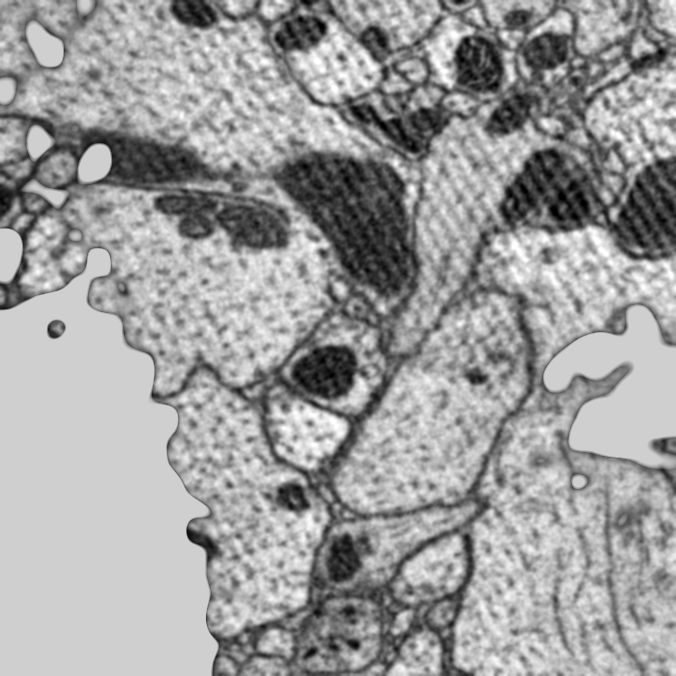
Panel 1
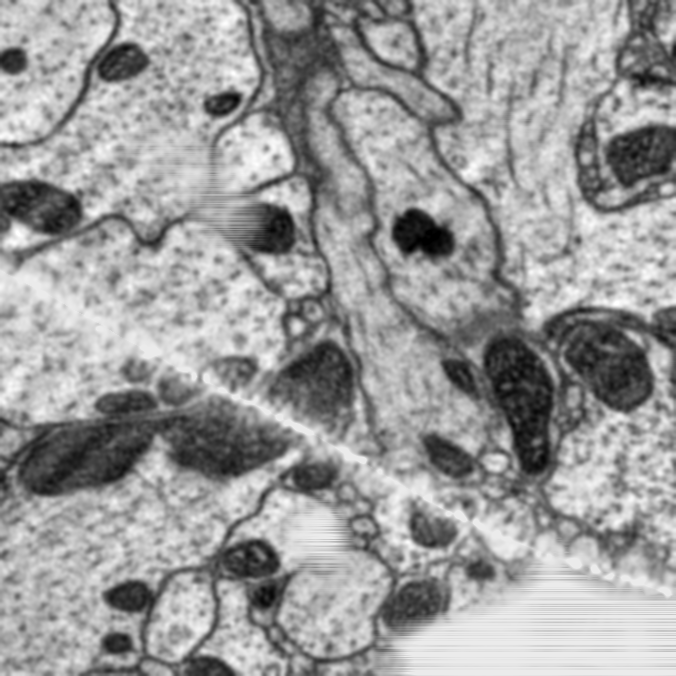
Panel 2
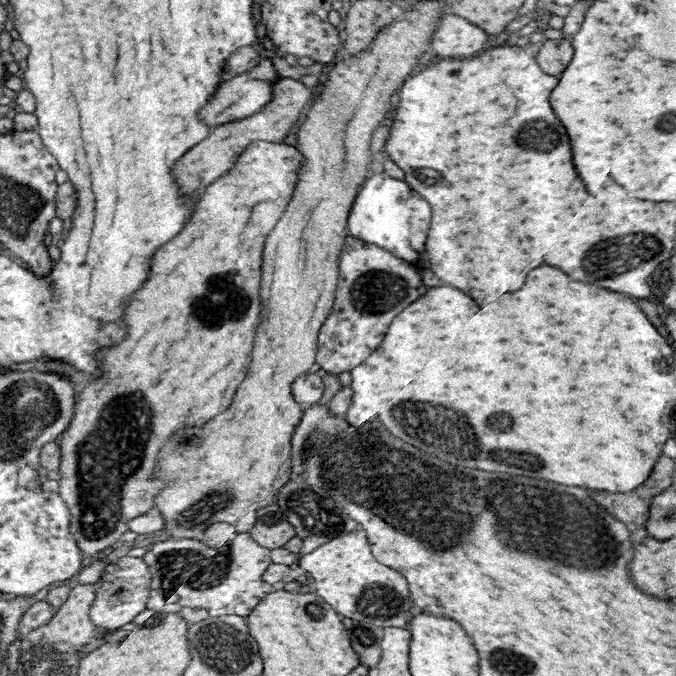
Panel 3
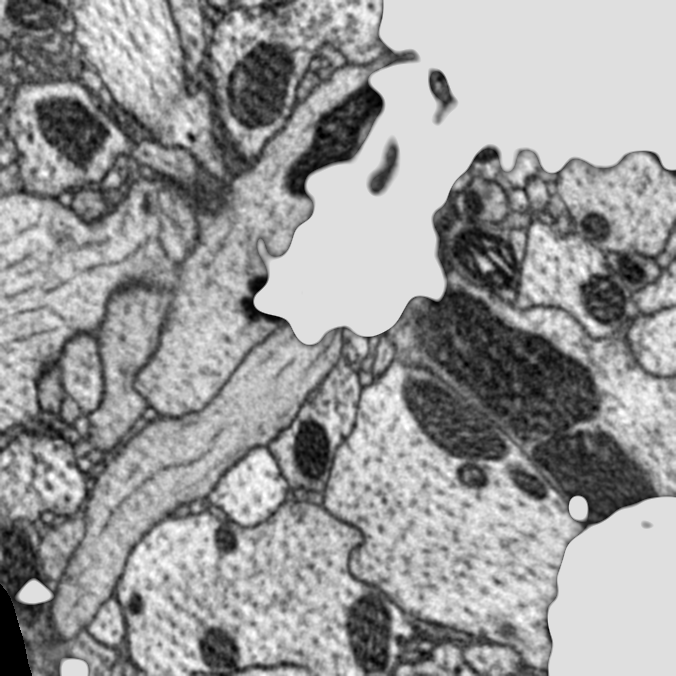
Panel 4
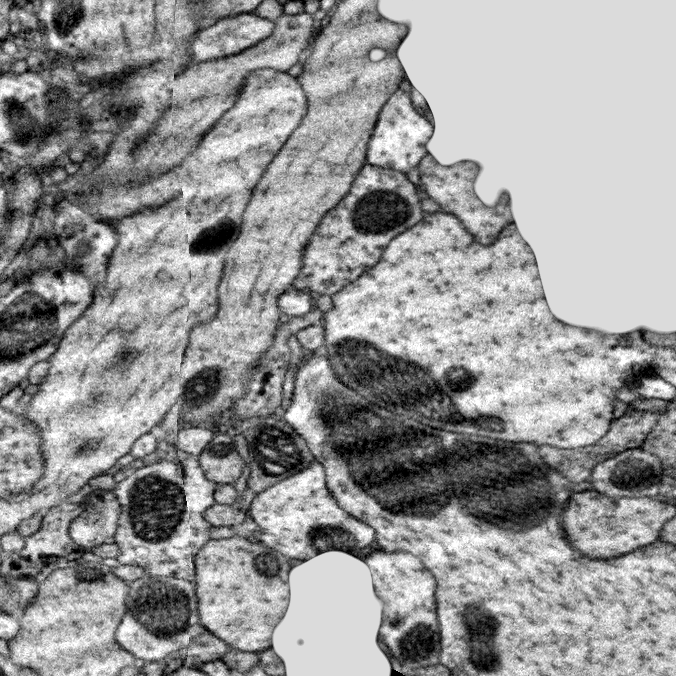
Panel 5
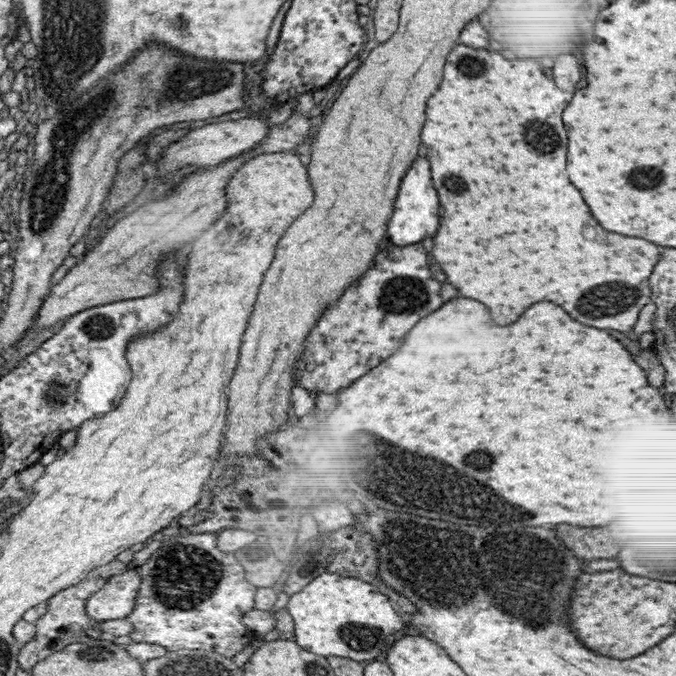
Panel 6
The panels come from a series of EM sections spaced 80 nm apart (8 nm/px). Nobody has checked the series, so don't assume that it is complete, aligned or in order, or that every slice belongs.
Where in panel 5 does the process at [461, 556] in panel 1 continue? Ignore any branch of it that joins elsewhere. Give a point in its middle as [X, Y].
[230, 35]

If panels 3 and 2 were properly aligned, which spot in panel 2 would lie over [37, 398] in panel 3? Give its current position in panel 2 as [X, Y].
[592, 340]

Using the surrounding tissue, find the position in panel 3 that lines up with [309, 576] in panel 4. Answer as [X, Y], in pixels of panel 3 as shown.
[507, 243]

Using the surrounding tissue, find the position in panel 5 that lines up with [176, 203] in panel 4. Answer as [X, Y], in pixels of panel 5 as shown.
[105, 210]

